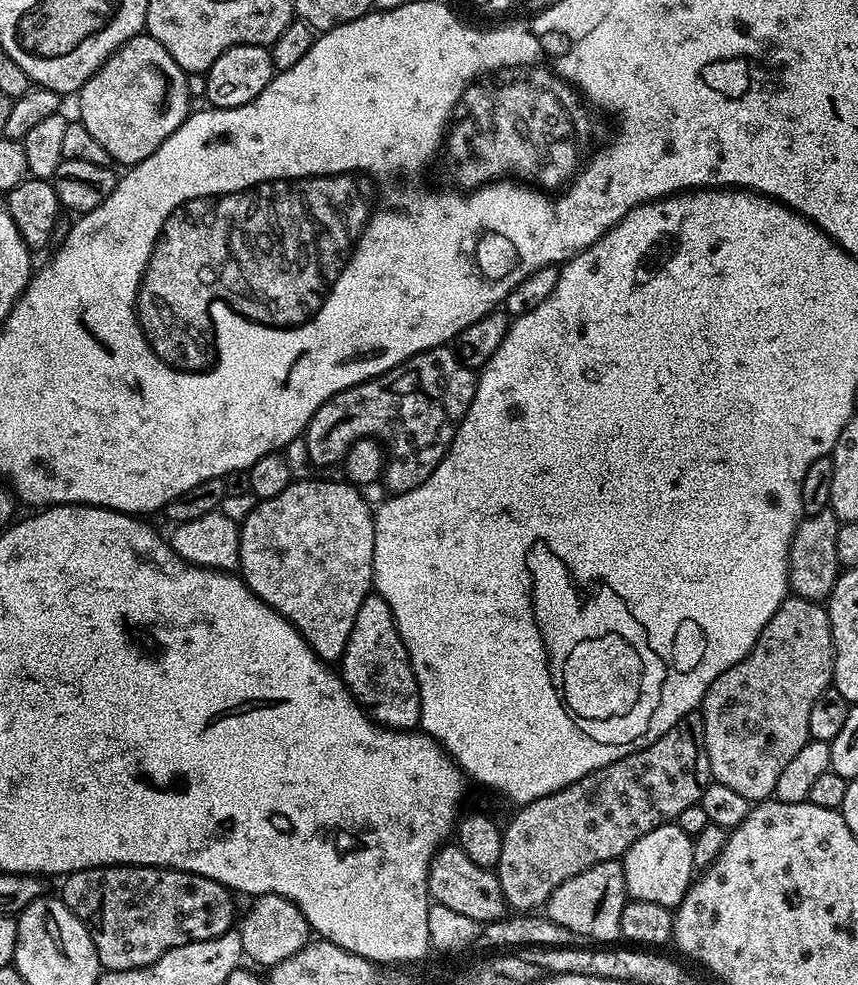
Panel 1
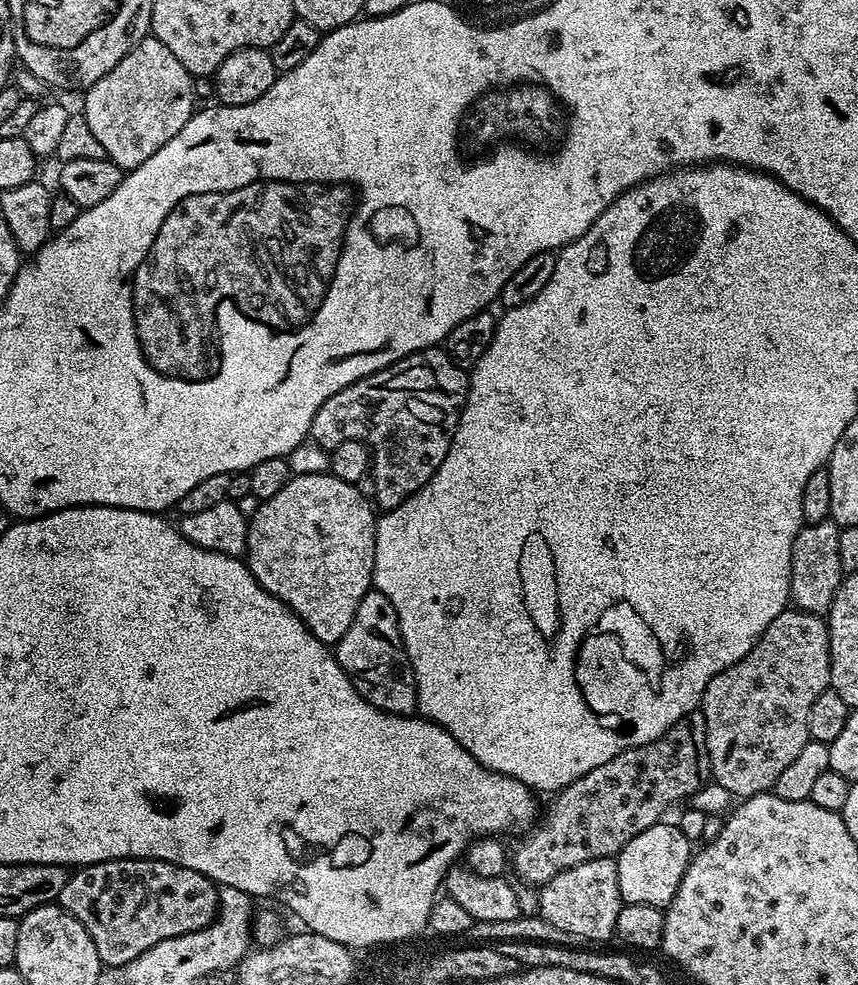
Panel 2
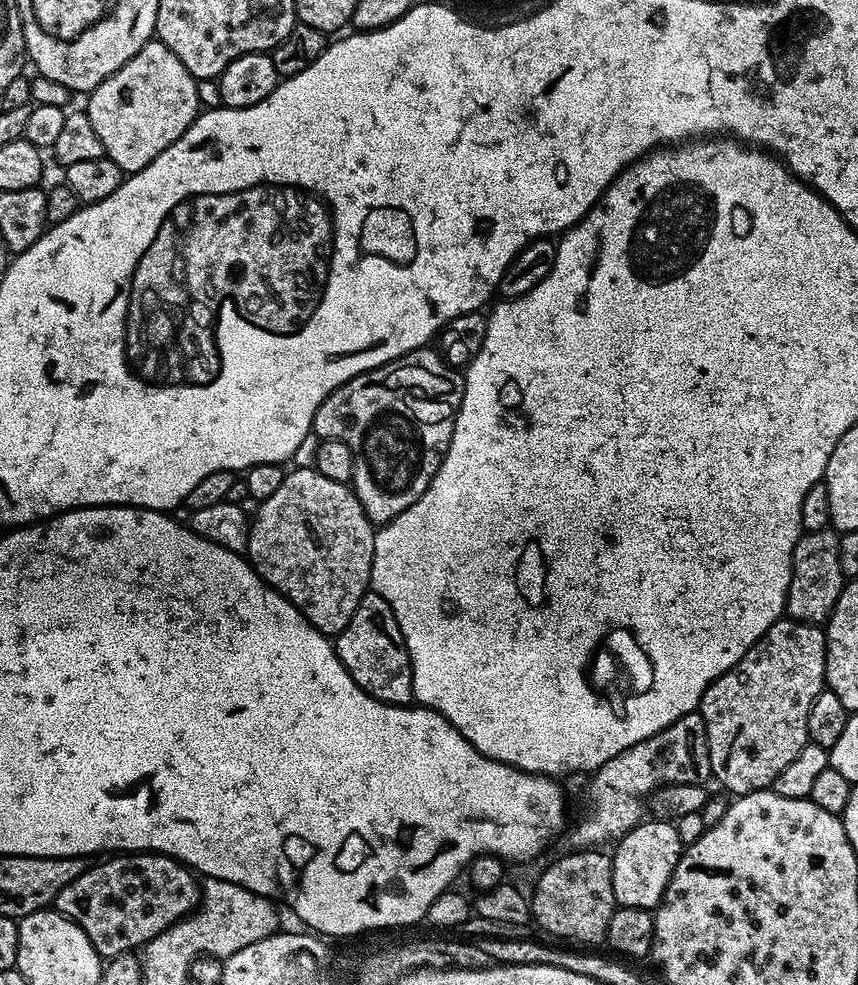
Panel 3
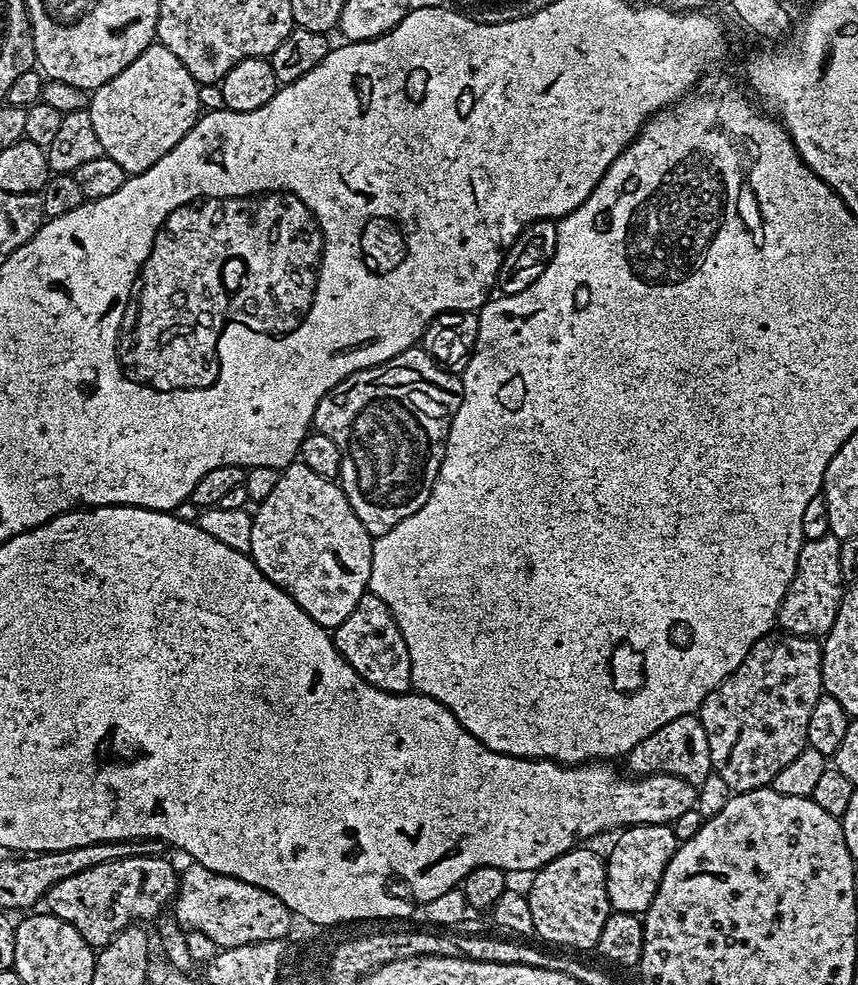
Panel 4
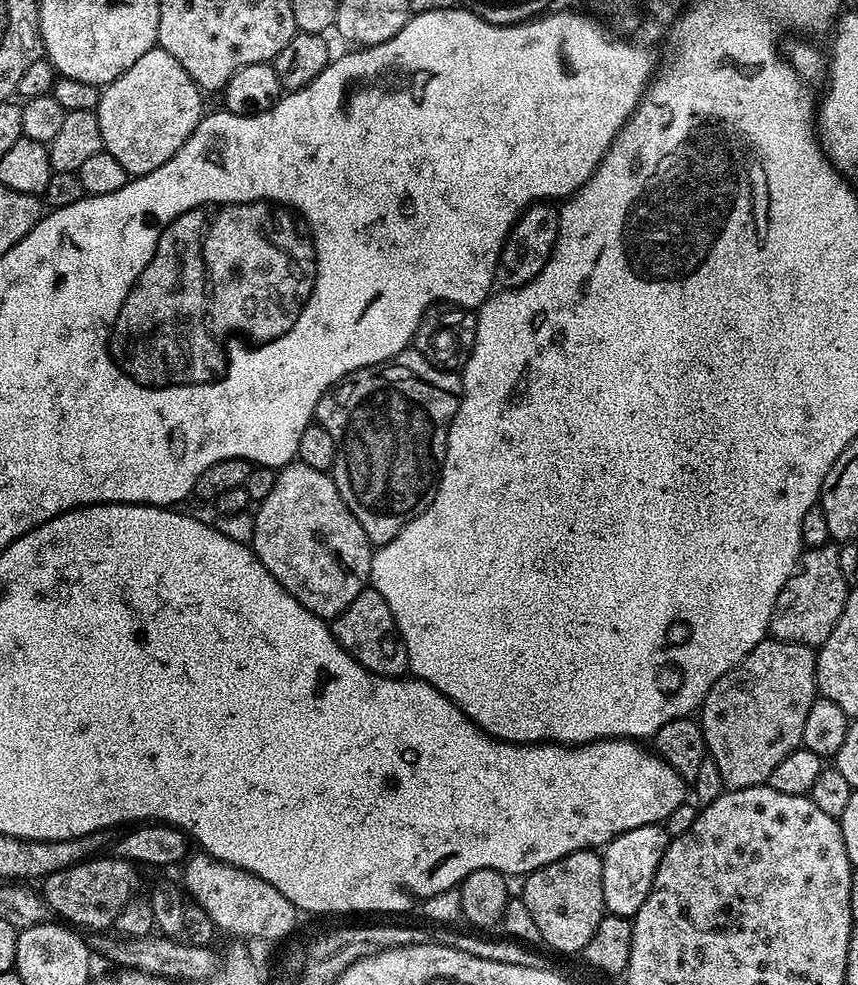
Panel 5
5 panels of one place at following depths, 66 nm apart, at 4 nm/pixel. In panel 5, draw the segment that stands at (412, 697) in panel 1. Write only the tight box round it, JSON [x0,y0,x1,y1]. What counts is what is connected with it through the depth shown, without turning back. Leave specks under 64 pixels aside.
[330,586,409,678]

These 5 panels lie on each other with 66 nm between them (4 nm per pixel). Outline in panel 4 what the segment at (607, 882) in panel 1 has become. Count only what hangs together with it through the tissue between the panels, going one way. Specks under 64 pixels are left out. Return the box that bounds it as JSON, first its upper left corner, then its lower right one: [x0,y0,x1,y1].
[526,846,613,954]

